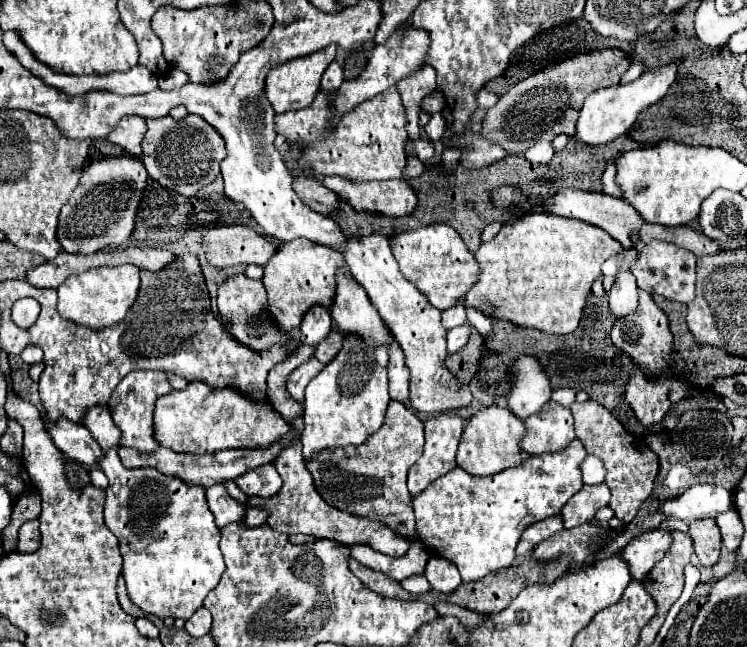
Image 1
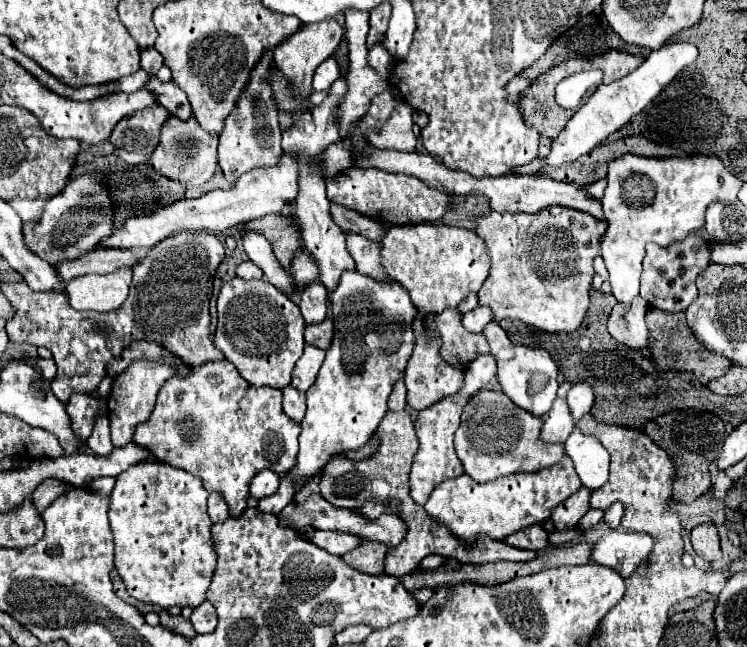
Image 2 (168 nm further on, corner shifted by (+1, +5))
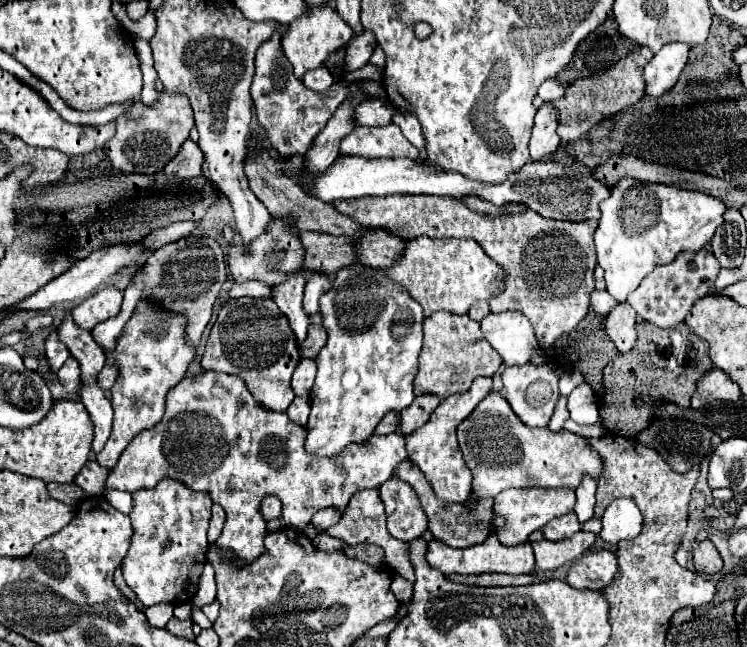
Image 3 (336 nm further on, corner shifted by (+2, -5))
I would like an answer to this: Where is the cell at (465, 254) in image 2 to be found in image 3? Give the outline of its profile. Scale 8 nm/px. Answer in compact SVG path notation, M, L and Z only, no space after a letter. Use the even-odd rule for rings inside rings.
M418 238L406 242L406 250L400 260L388 270L382 270L388 278L400 282L410 296L422 304L424 316L438 310L466 314L476 300L490 300L504 290L504 268L486 256L486 252L466 238Z

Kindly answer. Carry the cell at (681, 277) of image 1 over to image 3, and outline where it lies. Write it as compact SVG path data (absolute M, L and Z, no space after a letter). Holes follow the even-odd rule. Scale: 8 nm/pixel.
M708 246L700 252L680 252L680 256L676 256L676 260L668 266L654 268L654 272L650 272L642 280L642 284L628 296L628 304L646 322L656 324L660 328L674 328L684 322L694 302L708 294L708 290L714 286L718 270L720 264L716 264L716 258L712 256L712 250Z

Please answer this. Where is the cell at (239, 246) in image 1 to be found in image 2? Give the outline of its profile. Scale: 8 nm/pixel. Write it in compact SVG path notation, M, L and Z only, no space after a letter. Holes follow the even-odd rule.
M269 214L265 218L245 222L243 228L245 228L245 232L261 232L269 240L279 264L285 266L285 270L289 268L293 250L297 250L297 246L301 246L301 242L299 242L297 230L289 230L289 226L285 226L285 222L281 222L281 214Z

